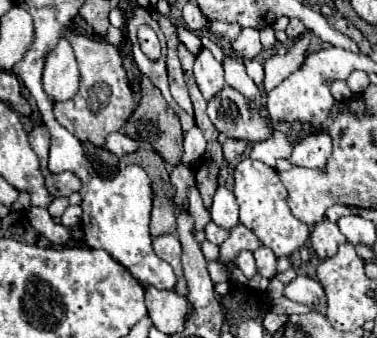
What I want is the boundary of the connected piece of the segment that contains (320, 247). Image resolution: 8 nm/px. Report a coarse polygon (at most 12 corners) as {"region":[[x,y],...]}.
{"region":[[322,220],[312,230],[312,250],[330,258],[346,236],[336,222]]}

